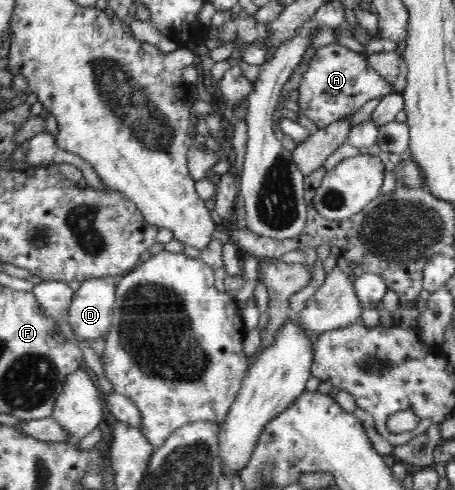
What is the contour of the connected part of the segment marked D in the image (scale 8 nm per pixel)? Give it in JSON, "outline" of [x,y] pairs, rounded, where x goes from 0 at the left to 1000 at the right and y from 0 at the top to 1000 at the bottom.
{"outline":[[[248,569],[189,571],[171,584],[149,629],[158,678],[185,698],[233,688],[244,669],[257,576]]]}

